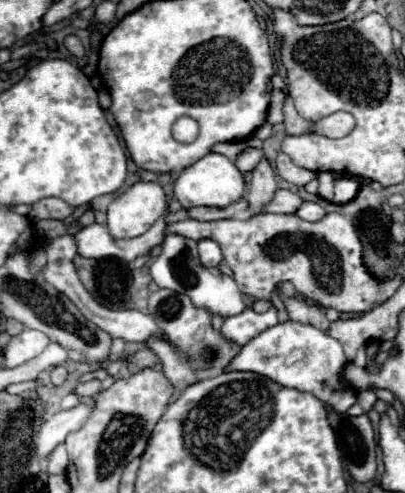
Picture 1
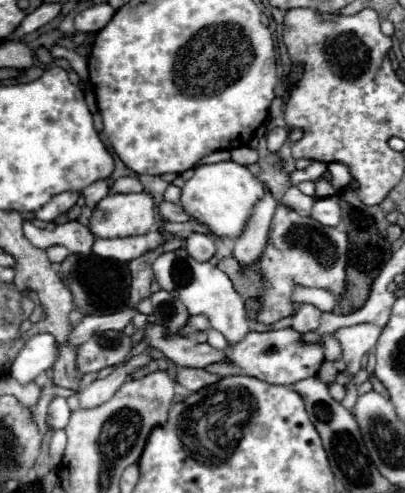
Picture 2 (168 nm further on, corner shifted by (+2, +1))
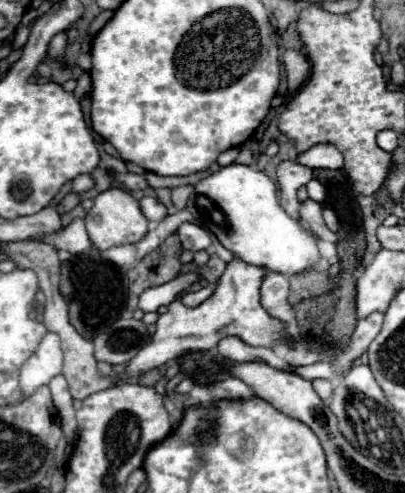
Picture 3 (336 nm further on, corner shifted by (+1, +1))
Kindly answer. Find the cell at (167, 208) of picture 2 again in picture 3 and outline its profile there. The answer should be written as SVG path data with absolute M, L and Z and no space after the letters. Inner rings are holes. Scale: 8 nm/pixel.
M150 196L140 200L140 208L148 220L164 220L168 216L168 208L160 200L150 198Z

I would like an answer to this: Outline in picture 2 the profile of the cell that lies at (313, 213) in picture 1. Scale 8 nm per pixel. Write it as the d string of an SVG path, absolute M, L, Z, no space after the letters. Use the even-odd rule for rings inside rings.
M331 196L331 198L317 198L311 216L313 216L317 222L321 222L323 226L337 226L339 220L341 220L337 196Z

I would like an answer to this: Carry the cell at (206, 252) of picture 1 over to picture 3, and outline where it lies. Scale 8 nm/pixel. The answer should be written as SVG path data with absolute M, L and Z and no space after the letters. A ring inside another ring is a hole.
M182 224L178 228L178 236L180 236L180 242L182 242L182 248L184 250L190 250L190 252L200 252L200 250L206 250L212 240L210 240L210 234L208 230L204 230L202 226L198 224Z

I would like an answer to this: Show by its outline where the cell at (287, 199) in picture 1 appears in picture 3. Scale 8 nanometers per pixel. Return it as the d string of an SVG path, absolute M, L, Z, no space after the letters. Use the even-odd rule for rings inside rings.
M310 198L304 200L304 202L300 202L300 218L302 218L302 222L306 222L306 226L308 226L318 238L328 240L328 242L336 242L334 232L330 232L330 230L326 228L320 212L322 212L322 206L320 206L318 202L314 202L314 200L310 200Z

